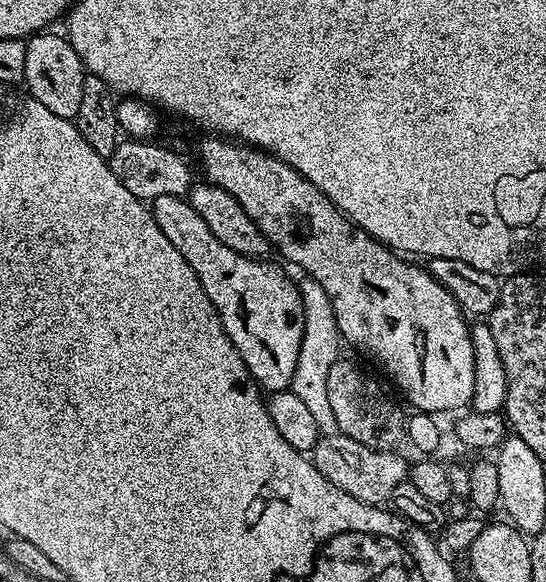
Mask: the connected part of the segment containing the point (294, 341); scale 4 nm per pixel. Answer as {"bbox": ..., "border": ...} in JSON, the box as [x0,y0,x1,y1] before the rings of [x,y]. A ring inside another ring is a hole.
{"bbox":[150,195,302,394],"border":[[[158,195],[150,208],[154,223],[174,243],[182,259],[194,267],[198,283],[210,295],[210,303],[220,313],[222,327],[236,344],[238,355],[242,355],[246,367],[251,369],[253,381],[266,389],[268,385],[269,394],[285,392],[292,383],[292,369],[298,367],[302,328],[299,288],[284,281],[274,266],[254,263],[253,258],[230,251],[226,243],[218,243],[210,227],[190,208],[187,200]]]}

